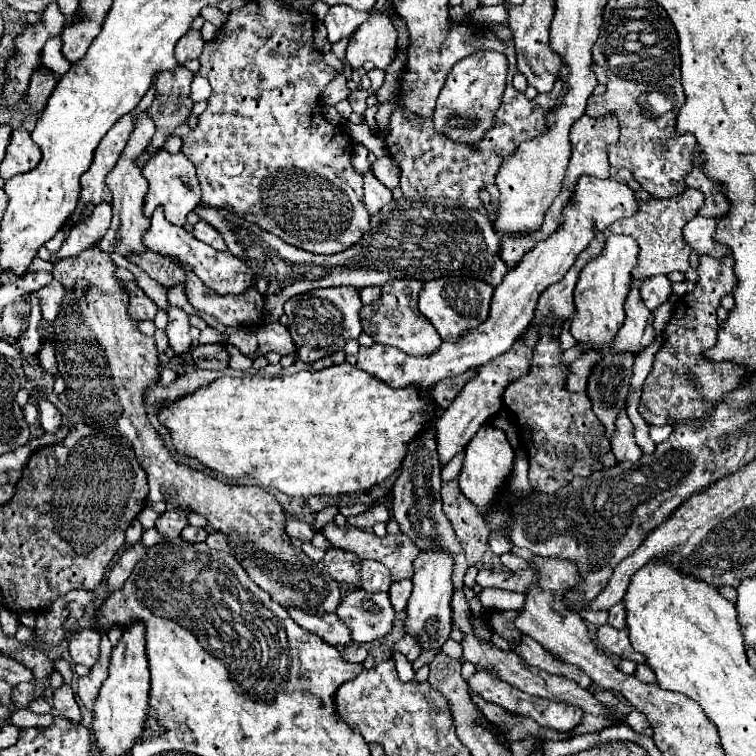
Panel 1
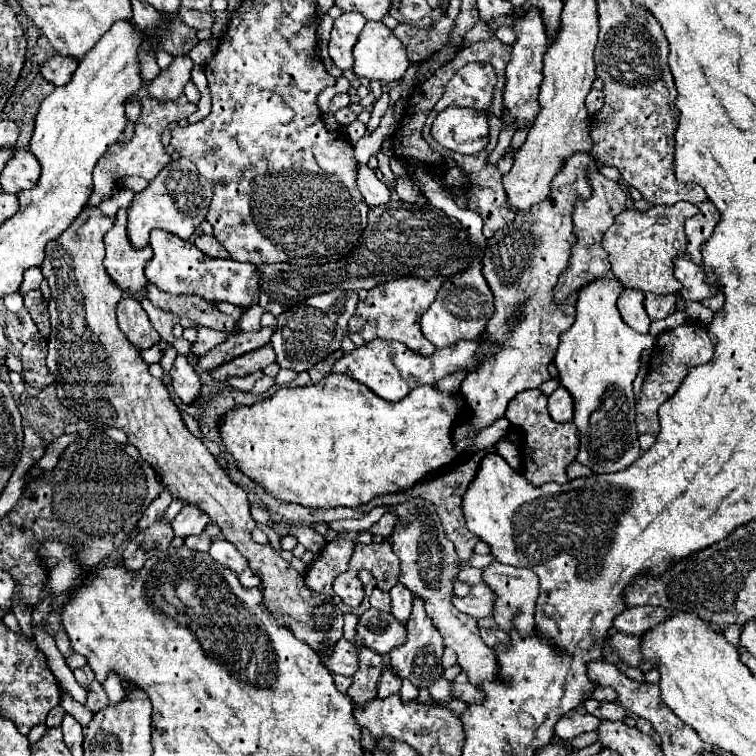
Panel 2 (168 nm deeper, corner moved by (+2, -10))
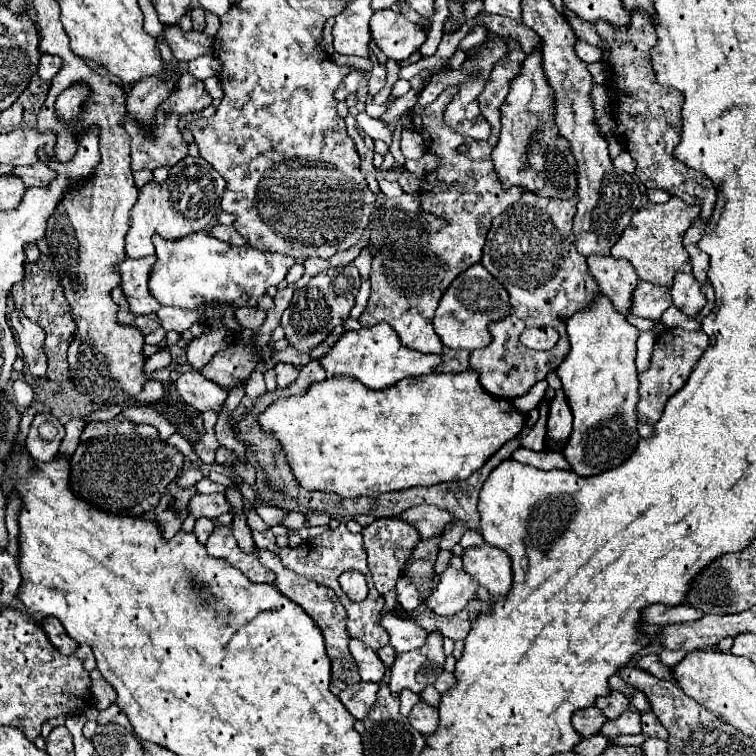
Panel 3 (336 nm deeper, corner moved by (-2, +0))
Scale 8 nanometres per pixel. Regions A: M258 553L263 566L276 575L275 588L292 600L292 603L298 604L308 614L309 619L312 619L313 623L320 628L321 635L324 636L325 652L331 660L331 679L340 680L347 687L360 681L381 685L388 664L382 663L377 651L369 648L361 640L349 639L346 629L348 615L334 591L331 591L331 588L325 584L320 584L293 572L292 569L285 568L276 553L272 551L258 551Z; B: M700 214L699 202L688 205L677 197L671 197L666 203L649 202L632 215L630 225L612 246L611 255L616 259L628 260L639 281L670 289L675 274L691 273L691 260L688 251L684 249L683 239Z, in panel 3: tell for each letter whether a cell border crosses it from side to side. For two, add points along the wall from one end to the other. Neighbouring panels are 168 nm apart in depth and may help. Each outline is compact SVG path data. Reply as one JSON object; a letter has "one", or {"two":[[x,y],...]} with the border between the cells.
{"A":{"two":[[349,639],[348,649],[356,664],[361,680]]},"B":"one"}

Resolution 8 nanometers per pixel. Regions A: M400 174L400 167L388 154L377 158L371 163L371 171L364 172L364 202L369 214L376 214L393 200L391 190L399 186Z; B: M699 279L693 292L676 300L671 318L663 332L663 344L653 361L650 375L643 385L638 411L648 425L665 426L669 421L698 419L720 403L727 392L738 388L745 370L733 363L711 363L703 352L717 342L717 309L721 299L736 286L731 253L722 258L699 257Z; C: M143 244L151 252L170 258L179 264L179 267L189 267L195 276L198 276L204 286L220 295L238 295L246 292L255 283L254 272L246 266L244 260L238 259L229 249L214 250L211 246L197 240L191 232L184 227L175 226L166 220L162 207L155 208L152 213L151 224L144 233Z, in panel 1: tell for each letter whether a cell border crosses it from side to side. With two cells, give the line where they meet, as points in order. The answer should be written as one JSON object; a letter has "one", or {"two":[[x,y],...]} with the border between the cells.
{"A":{"two":[[371,171],[380,181],[390,191]]},"B":"one","C":"one"}

